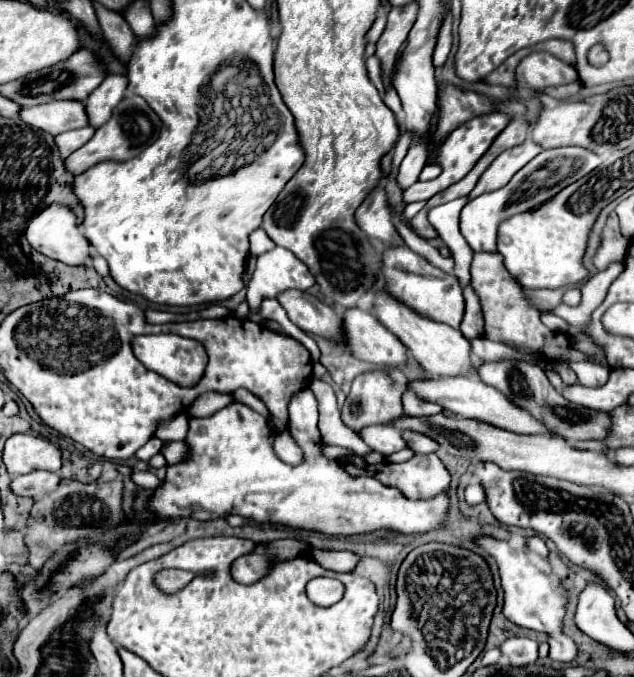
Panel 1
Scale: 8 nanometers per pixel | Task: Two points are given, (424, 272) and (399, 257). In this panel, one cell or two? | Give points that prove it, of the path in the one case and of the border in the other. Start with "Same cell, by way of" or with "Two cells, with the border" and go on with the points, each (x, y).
Same cell, by way of (414, 261)

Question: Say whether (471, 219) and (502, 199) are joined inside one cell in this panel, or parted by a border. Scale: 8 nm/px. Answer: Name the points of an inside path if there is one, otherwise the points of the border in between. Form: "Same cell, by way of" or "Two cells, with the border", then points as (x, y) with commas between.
Same cell, by way of (486, 208)

